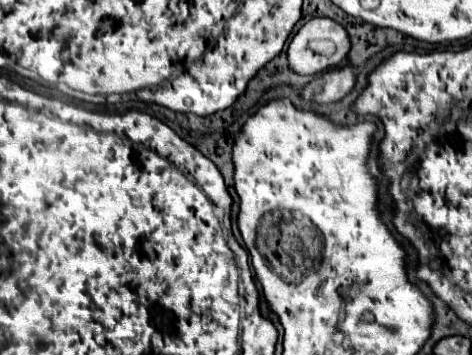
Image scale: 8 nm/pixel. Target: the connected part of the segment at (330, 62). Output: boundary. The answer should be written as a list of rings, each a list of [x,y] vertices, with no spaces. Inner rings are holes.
[[[310,19],[304,23],[304,27],[292,37],[288,45],[288,67],[298,75],[318,75],[326,71],[328,67],[340,65],[350,51],[350,39],[342,25],[338,25],[334,19]]]

